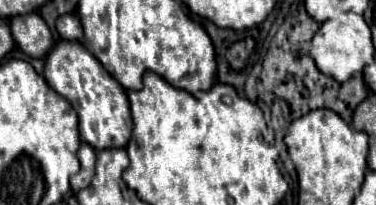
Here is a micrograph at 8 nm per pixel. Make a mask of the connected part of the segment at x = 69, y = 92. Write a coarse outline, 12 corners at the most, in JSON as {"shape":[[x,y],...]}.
{"shape":[[61,40],[43,76],[97,150],[127,146],[127,92],[81,42]]}

